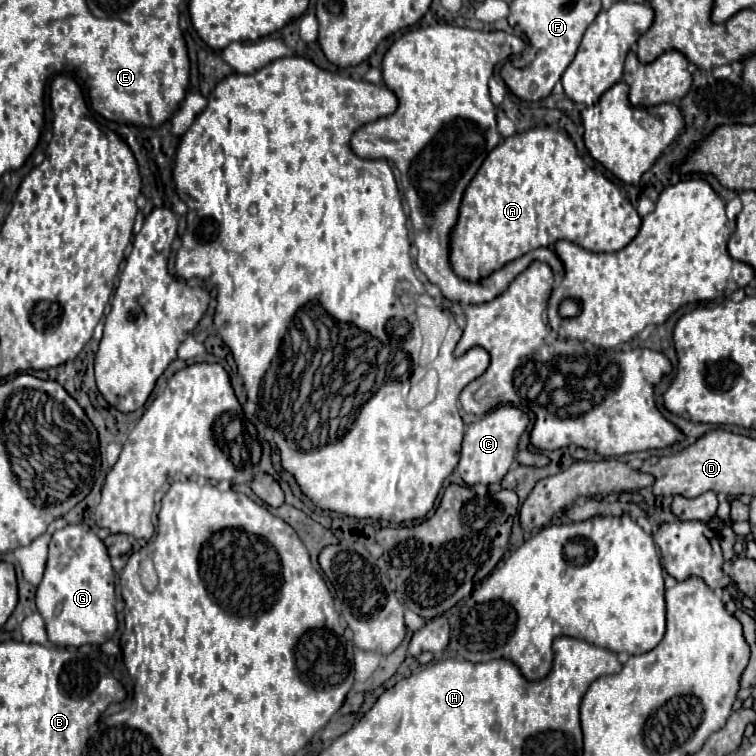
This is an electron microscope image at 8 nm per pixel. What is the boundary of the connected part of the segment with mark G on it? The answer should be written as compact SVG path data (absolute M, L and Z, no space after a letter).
M68 524L52 534L48 562L36 590L36 608L46 622L48 640L54 646L104 644L116 628L114 570L104 542L86 524Z

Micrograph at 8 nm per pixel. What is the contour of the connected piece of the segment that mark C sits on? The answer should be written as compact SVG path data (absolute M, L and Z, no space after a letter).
M500 406L492 412L488 412L484 418L478 422L472 422L466 426L464 440L462 440L462 452L460 452L460 462L458 462L458 474L468 486L474 484L492 484L500 482L510 464L514 462L514 452L518 446L518 438L526 430L530 418L524 410L514 408L514 406Z

